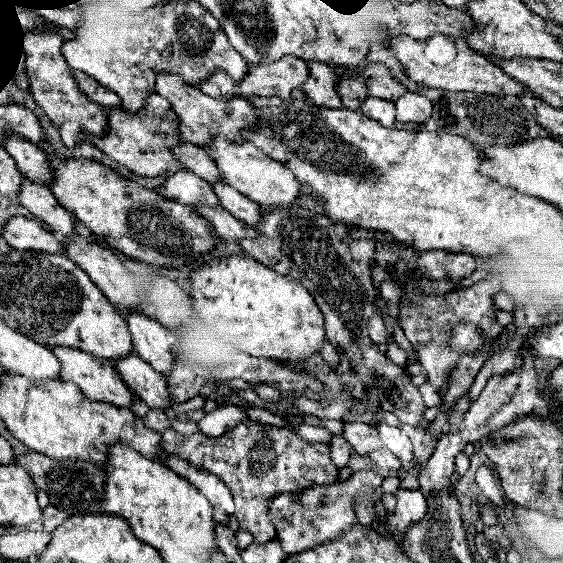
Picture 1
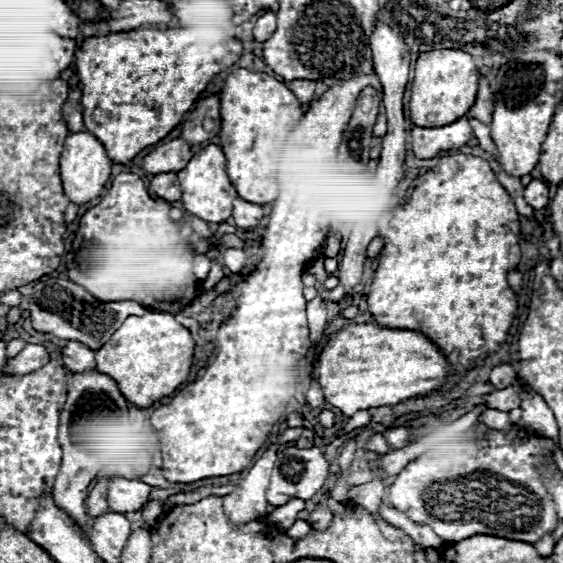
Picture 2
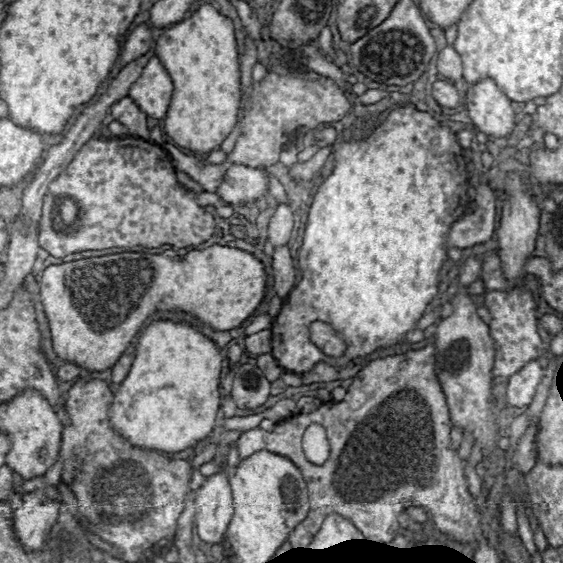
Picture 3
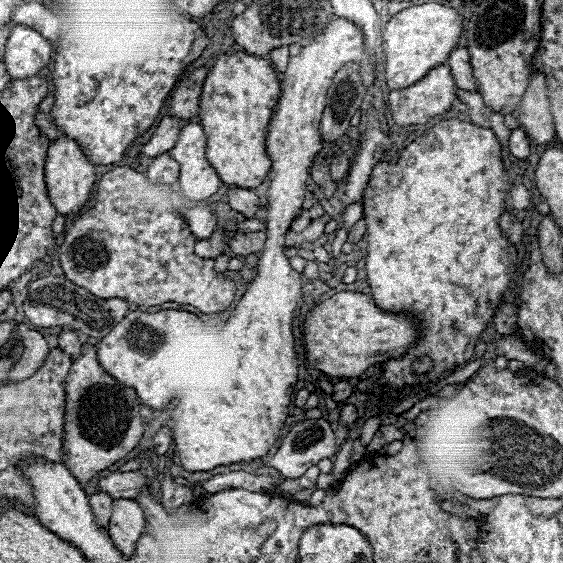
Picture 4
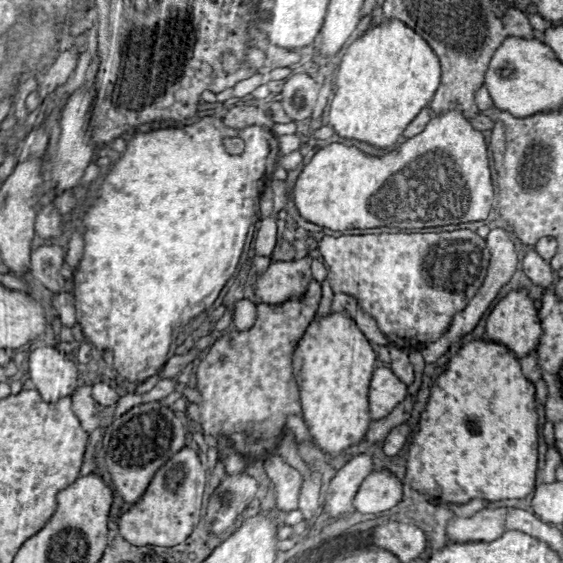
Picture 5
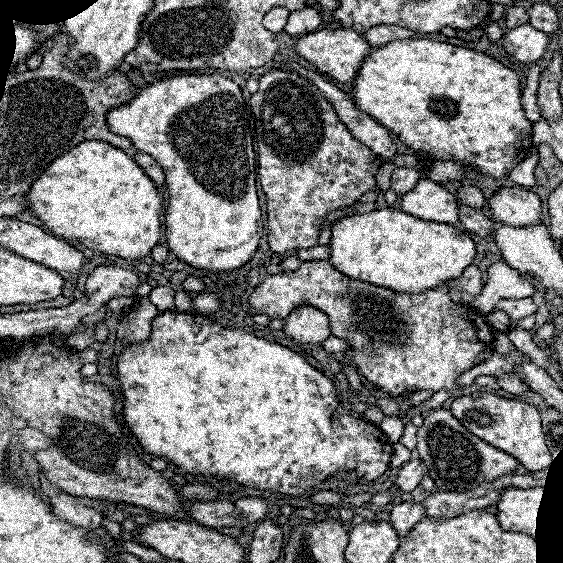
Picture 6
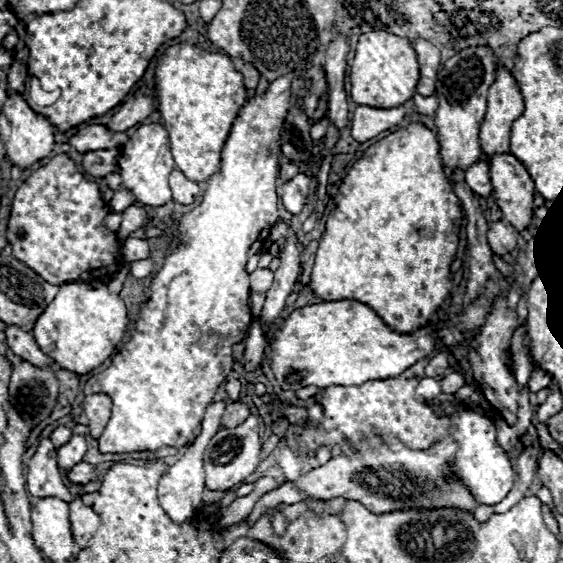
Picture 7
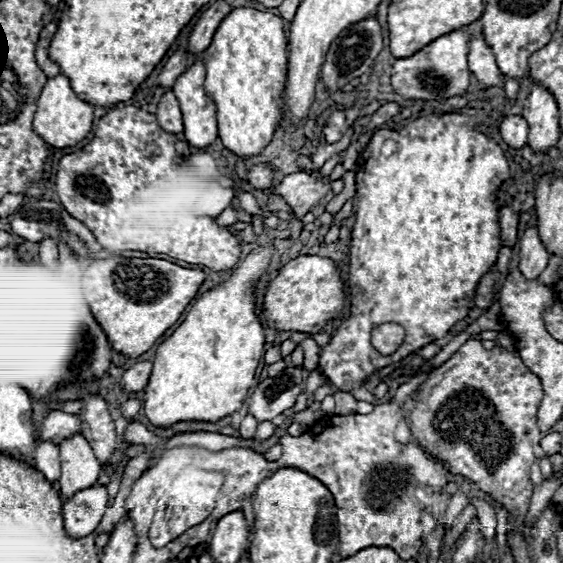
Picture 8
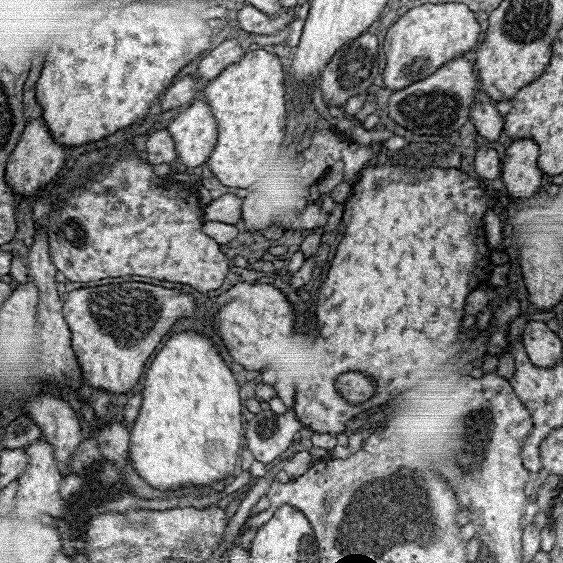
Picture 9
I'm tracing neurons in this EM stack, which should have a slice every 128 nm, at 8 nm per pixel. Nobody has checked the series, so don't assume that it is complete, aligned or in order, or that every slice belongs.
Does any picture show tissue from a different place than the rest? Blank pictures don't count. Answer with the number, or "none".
1

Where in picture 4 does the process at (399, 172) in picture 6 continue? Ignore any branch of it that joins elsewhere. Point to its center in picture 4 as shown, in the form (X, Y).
(165, 171)

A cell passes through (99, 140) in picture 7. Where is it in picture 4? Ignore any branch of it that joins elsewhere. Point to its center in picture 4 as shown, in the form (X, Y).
(168, 132)

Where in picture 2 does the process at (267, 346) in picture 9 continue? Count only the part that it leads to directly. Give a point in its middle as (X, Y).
(361, 367)

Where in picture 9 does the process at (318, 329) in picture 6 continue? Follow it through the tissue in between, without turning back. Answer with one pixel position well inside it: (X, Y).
(259, 214)

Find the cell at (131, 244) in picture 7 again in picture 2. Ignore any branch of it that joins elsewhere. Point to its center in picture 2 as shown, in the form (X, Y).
(202, 266)

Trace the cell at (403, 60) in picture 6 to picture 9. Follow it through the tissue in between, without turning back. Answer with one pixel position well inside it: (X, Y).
(106, 63)

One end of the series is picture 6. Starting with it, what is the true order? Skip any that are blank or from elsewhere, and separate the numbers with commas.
6, 5, 3, 9, 8, 4, 2, 7

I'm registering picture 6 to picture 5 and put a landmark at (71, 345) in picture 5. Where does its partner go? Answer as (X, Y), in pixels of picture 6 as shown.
(348, 521)

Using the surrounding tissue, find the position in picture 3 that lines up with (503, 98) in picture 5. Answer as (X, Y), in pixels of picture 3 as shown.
(37, 398)

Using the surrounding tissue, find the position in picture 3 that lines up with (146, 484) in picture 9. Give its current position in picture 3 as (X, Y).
(132, 440)

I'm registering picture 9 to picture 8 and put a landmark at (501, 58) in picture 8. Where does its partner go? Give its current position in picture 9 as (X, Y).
(491, 97)

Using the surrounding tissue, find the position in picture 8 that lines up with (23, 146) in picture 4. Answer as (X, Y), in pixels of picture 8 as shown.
(24, 70)

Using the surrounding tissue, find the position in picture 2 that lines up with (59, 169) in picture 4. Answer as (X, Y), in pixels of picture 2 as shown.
(74, 170)

